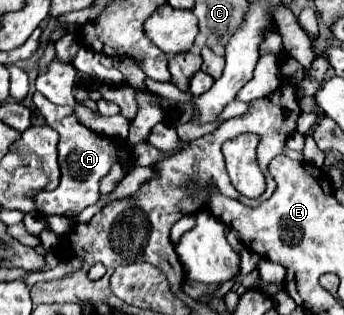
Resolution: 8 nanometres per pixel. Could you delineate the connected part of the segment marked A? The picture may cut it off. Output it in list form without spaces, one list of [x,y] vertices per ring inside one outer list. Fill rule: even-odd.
[[[41,92],[33,94],[33,102],[41,112],[41,116],[47,120],[47,124],[59,132],[59,166],[61,166],[61,184],[51,192],[39,192],[35,196],[37,208],[45,214],[61,214],[61,216],[69,210],[81,212],[99,200],[101,178],[109,174],[113,162],[119,162],[123,158],[119,140],[109,140],[95,134],[77,120],[71,106],[51,104]]]

